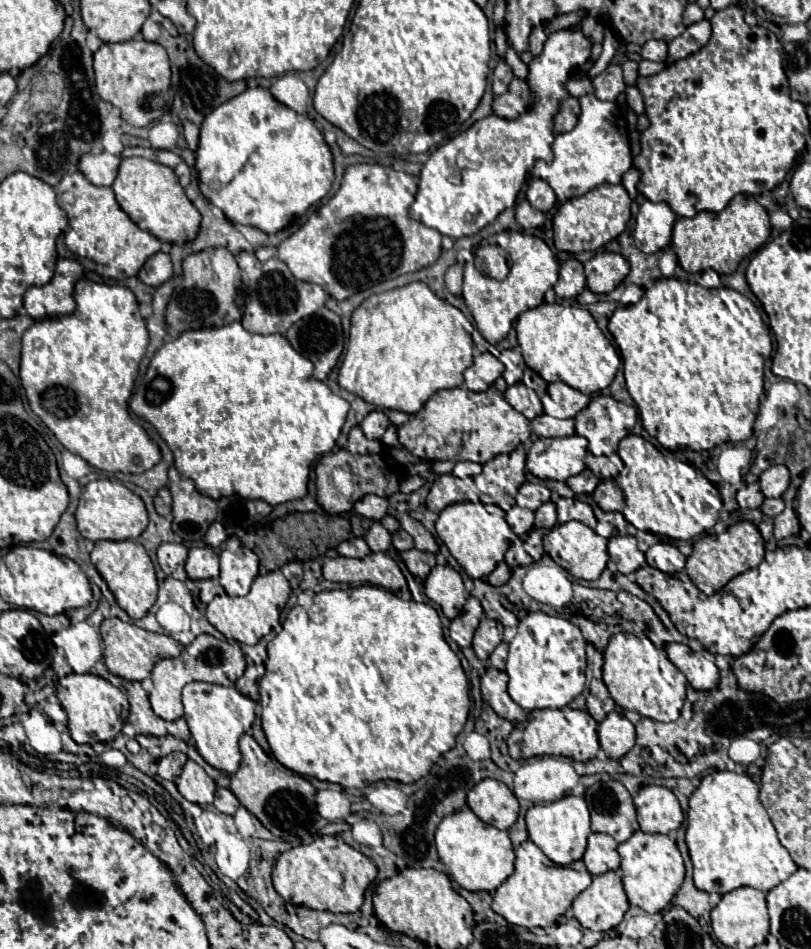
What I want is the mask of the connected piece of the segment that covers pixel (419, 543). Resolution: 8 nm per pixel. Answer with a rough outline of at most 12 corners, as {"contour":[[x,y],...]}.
{"contour":[[408,514],[402,528],[414,538],[416,548],[438,554],[434,536]]}

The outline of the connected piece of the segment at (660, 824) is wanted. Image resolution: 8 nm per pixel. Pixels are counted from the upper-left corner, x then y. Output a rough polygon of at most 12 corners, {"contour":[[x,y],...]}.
{"contour":[[664,786],[642,788],[634,804],[642,832],[682,826],[682,808]]}

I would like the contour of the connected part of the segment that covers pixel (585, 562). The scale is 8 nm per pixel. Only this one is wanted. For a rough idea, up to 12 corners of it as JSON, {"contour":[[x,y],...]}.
{"contour":[[576,520],[544,536],[546,554],[580,580],[608,564],[606,538]]}

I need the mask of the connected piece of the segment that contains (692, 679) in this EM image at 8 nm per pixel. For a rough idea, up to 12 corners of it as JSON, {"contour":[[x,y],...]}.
{"contour":[[686,644],[666,654],[694,690],[716,690],[720,670]]}

